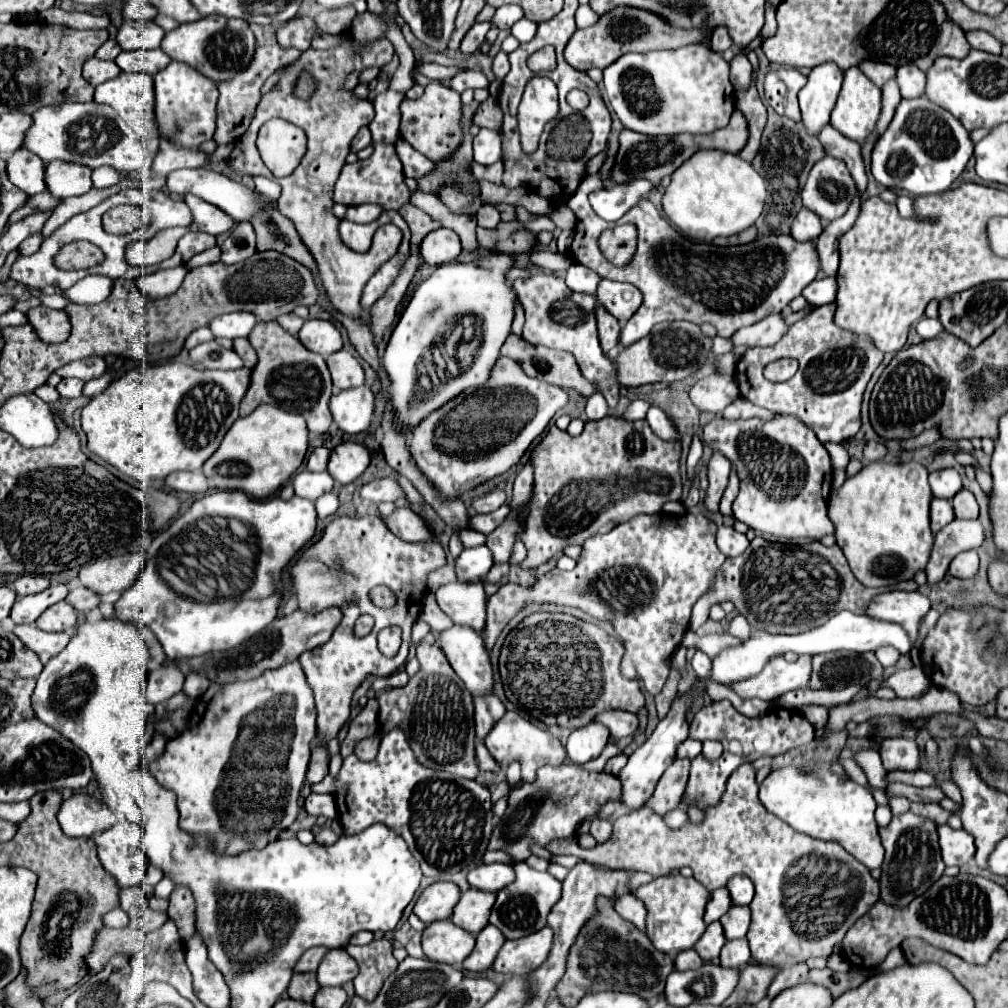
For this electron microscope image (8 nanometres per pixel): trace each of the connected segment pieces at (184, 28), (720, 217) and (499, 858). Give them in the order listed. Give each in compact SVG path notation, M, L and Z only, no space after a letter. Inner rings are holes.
M210 15L194 23L182 23L178 29L168 31L162 41L162 51L166 51L170 59L188 63L216 83L230 81L242 69L246 69L250 65L250 59L254 59L254 49L256 37L250 25L242 19L228 19L222 15Z
M706 149L694 153L676 169L662 197L662 207L686 237L710 243L714 237L738 235L752 227L764 209L767 195L767 181L758 175L752 163L726 151Z
M486 851L484 857L482 857L482 861L484 863L510 863L512 865L510 857L504 851Z

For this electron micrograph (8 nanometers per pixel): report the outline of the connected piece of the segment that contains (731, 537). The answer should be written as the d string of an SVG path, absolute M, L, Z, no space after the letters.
M722 523L722 525L718 527L716 545L718 545L718 549L720 549L726 557L736 557L736 555L740 555L740 553L748 547L748 543L750 543L750 541L746 539L746 535L738 533L732 525Z

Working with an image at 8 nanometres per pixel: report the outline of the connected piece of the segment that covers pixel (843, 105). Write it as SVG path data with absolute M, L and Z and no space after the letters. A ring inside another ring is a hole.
M850 67L848 71L844 71L842 91L840 91L836 107L832 111L830 125L834 125L834 129L840 131L844 137L862 143L876 129L880 109L882 109L882 93L880 93L880 89L870 79L866 79L866 75L858 67Z

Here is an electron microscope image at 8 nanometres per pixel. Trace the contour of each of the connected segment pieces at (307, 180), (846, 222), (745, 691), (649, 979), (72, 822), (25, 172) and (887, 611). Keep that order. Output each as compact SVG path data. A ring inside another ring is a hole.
M352 37L348 41L342 41L338 47L328 51L314 51L308 49L302 53L298 61L294 61L278 81L280 91L266 93L256 109L256 115L248 127L248 131L238 139L236 149L232 151L228 165L244 175L264 175L268 179L274 179L282 185L282 197L278 199L278 209L284 217L288 217L302 243L312 253L316 265L318 265L318 277L320 285L328 295L330 305L344 315L350 315L354 319L362 319L370 327L370 311L362 309L360 297L366 281L380 269L382 263L386 263L400 247L402 231L396 225L382 225L378 229L378 235L374 235L372 247L368 253L354 253L350 251L338 237L338 219L332 213L332 191L334 183L340 175L340 169L344 165L344 159L350 149L352 137L358 133L362 125L368 125L374 119L374 107L370 101L358 101L352 91L358 85L358 75L362 69L372 65L386 65L388 59L392 59L394 49L388 39L370 43L370 45L358 45ZM302 73L308 73L316 79L316 91L308 99L300 99L294 89ZM270 117L284 117L298 127L306 129L308 137L308 151L302 159L302 163L296 167L296 171L288 177L276 179L268 167L262 163L260 153L256 149L256 137L258 129L262 127L262 121L268 121Z
M860 195L852 201L846 215L840 217L840 219L834 219L822 231L822 235L814 241L818 257L820 257L820 269L830 277L834 277L836 271L838 271L838 239L854 225L854 221L858 217L858 211L860 211Z
M802 655L798 661L788 663L784 657L772 657L758 677L738 681L730 685L730 689L742 699L762 697L766 701L774 701L792 689L802 689L808 685L810 659L810 655Z
M598 897L598 903L602 907L602 913L598 913L584 925L576 943L572 945L568 969L556 985L556 995L568 1007L574 1007L586 993L604 989L636 993L646 1001L660 997L666 977L674 969L674 961L666 953L656 951L646 933L638 931L634 925L618 917L618 913L604 897Z
M74 793L62 801L58 821L68 837L92 837L98 831L110 829L116 823L116 815L96 797Z
M18 149L10 159L8 159L8 177L10 181L22 189L28 197L44 193L46 191L46 181L44 181L44 163L38 159L38 155Z
M888 591L868 605L868 615L874 619L902 625L912 641L918 637L918 625L930 611L930 599L918 591Z

